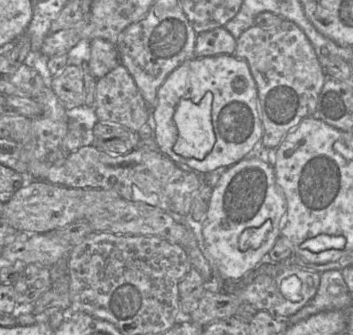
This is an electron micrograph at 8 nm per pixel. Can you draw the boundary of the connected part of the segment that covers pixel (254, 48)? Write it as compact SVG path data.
M286 19L276 27L253 25L244 31L236 39L234 55L248 63L257 86L263 125L261 144L277 148L290 130L315 113L319 94L327 79L326 70L305 33Z

